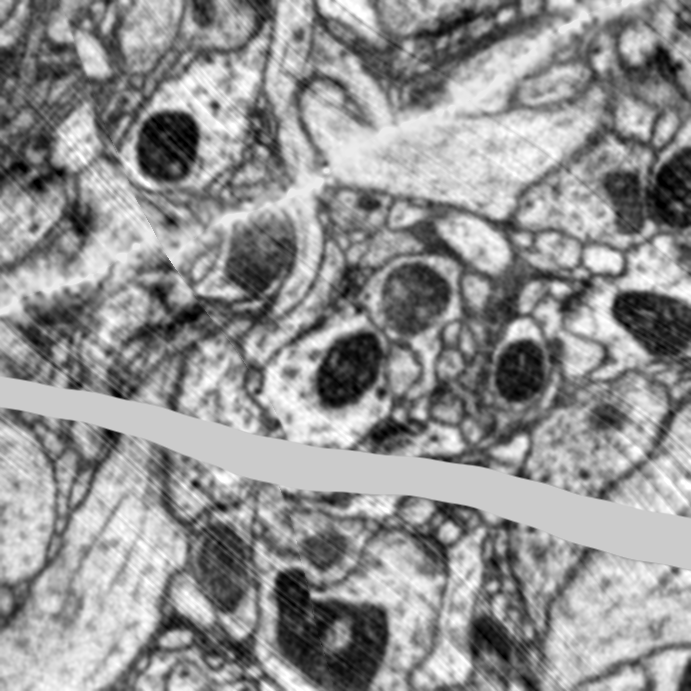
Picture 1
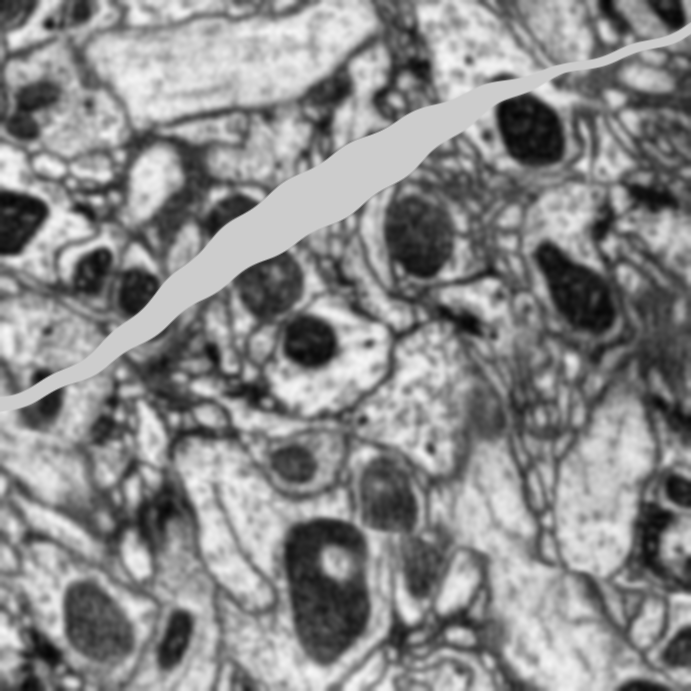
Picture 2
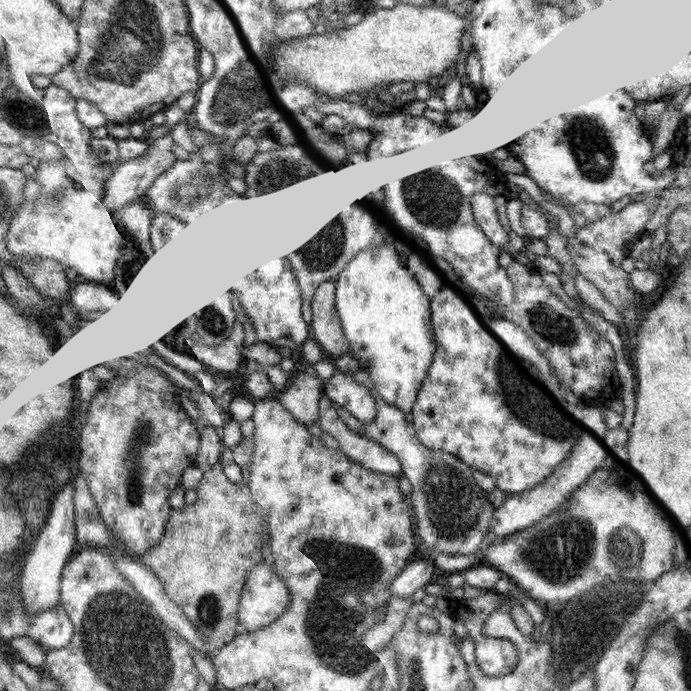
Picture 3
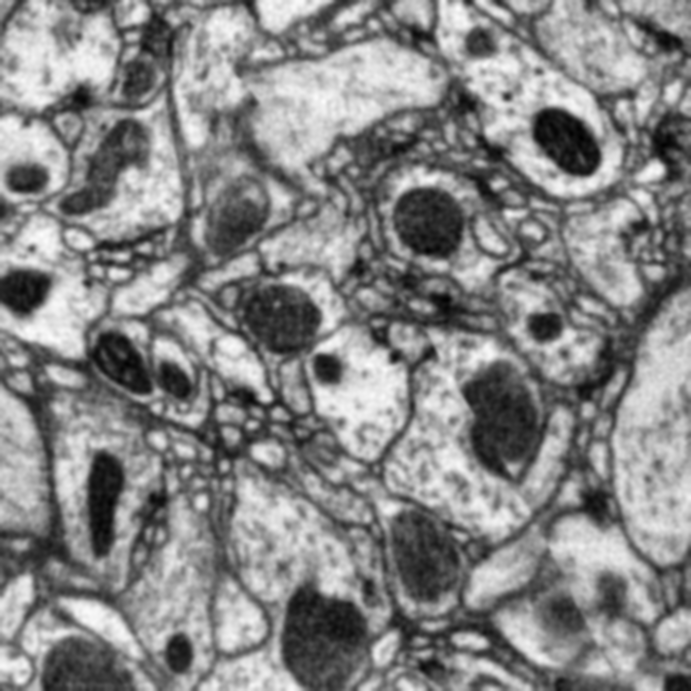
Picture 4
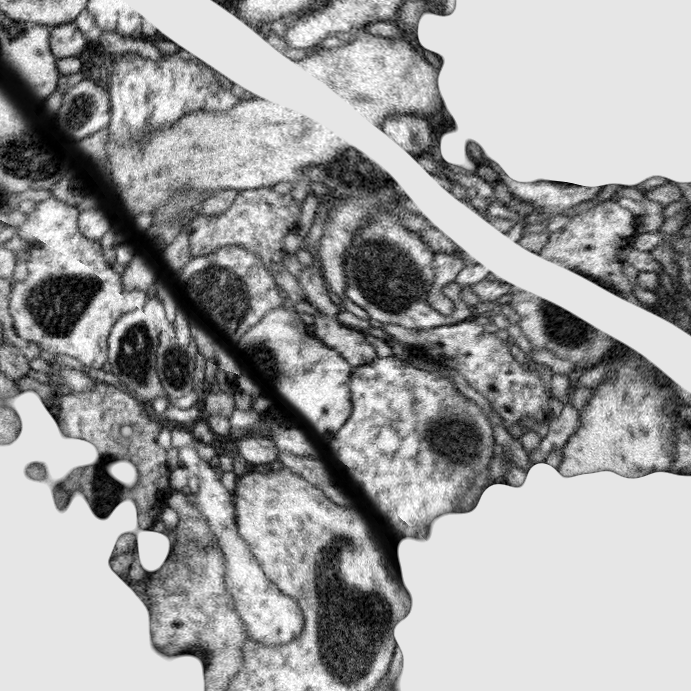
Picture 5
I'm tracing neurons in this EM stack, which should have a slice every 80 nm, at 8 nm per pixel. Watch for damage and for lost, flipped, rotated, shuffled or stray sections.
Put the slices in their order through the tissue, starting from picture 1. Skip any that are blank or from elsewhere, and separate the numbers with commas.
1, 2, 5, 4, 3

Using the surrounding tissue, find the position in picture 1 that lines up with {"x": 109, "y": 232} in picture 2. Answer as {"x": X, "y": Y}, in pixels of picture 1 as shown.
{"x": 552, "y": 318}

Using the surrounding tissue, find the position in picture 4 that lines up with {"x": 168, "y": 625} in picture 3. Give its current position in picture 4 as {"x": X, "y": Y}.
{"x": 136, "y": 663}

